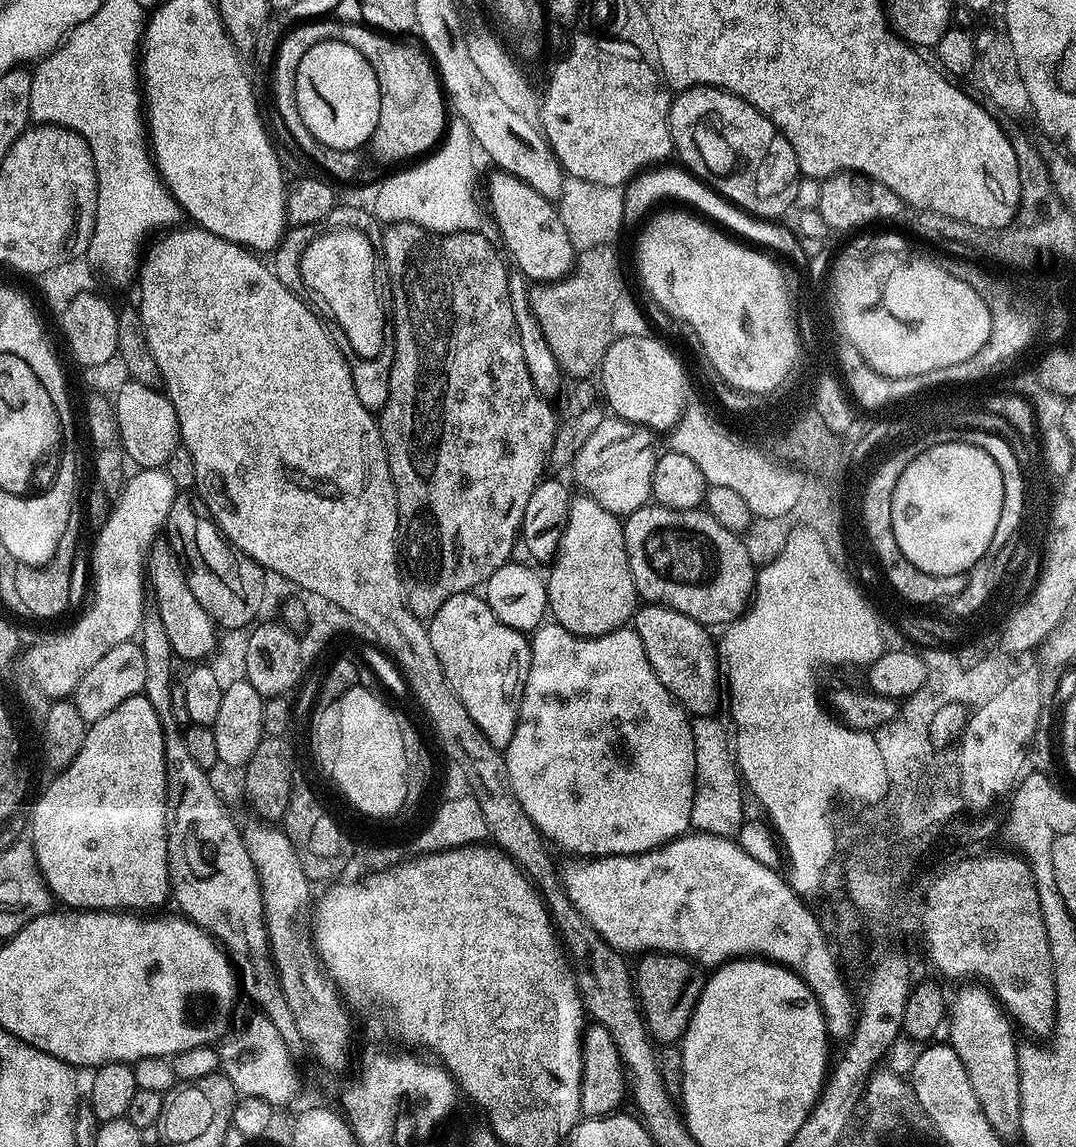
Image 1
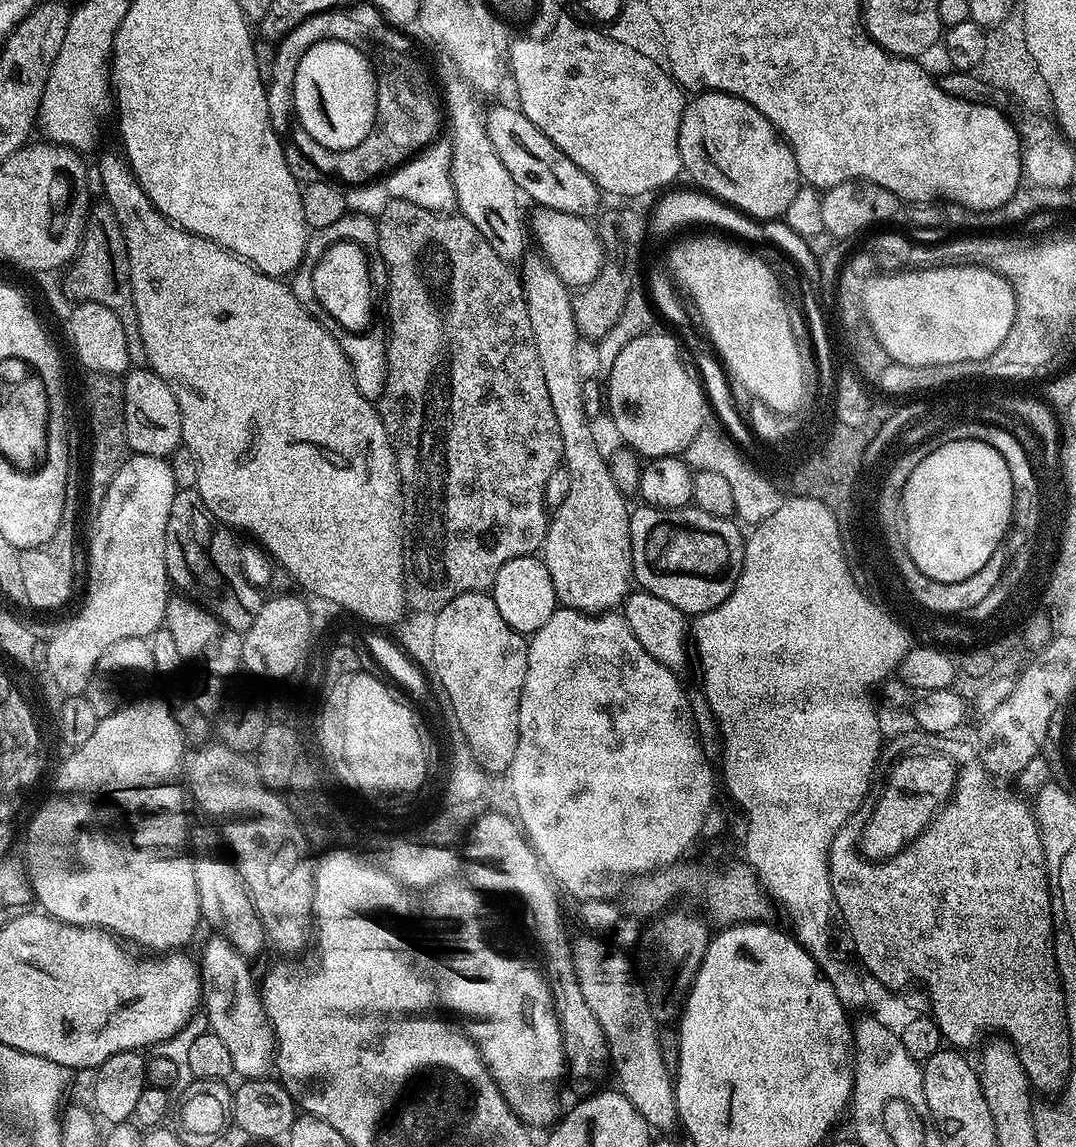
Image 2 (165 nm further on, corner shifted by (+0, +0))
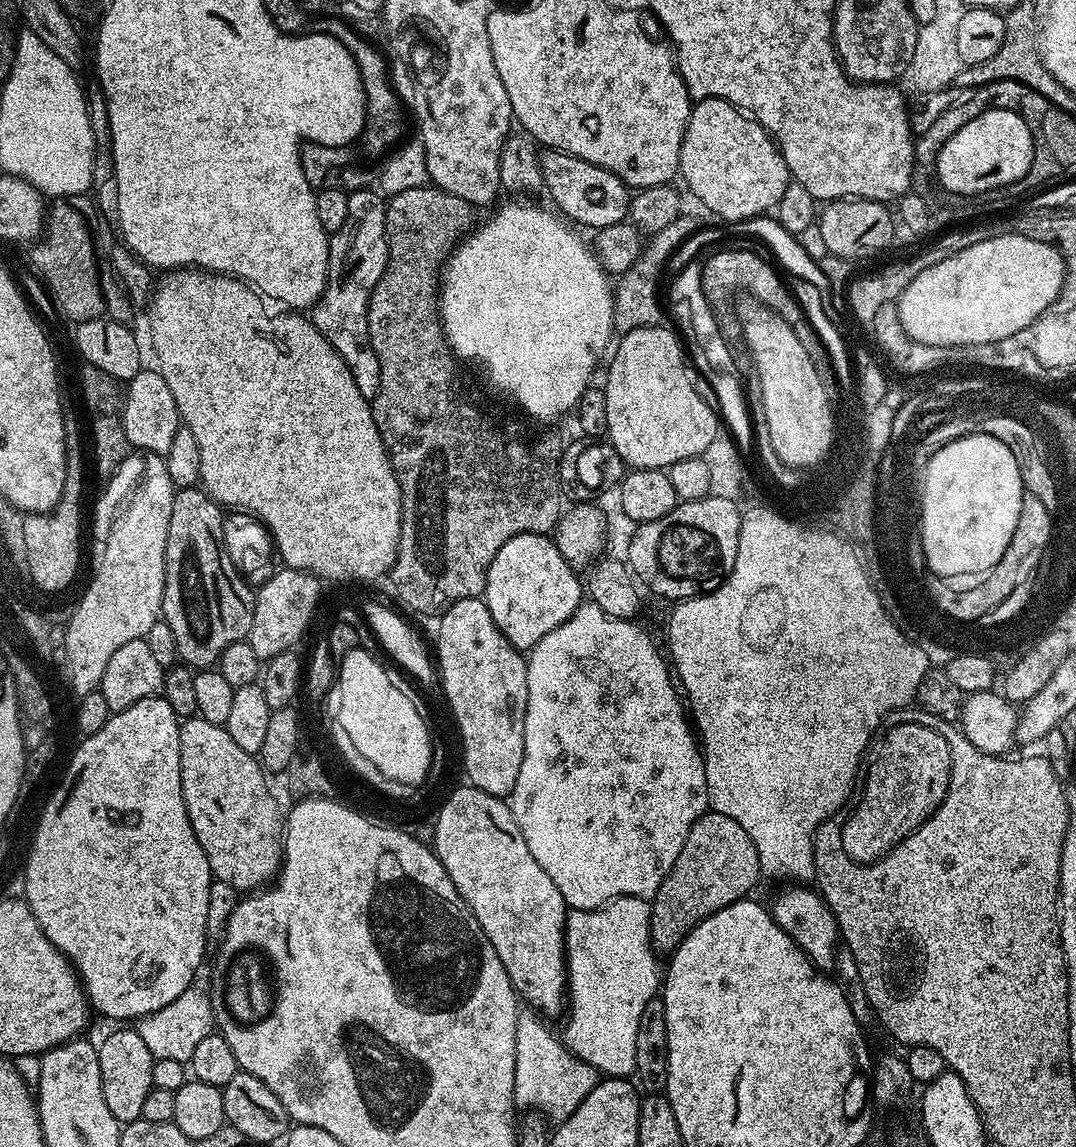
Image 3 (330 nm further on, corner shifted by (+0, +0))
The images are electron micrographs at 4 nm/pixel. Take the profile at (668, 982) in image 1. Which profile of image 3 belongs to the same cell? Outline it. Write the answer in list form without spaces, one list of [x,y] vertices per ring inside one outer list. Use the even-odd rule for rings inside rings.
[[[705,812],[694,826],[690,826],[682,854],[678,854],[670,874],[651,897],[652,947],[660,954],[675,952],[698,922],[736,900],[745,899],[761,876],[758,850],[754,850],[750,834],[746,834],[746,830],[726,814]]]

